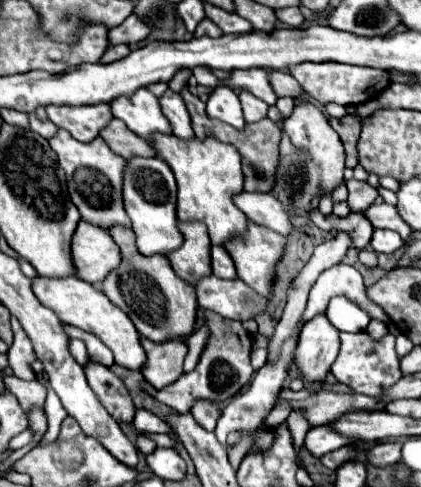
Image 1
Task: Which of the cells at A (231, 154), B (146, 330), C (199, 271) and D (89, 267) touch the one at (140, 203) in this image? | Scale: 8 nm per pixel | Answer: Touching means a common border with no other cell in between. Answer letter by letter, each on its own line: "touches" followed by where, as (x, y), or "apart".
A: touches (176, 184)
B: touches (140, 251)
C: touches (181, 235)
D: apart

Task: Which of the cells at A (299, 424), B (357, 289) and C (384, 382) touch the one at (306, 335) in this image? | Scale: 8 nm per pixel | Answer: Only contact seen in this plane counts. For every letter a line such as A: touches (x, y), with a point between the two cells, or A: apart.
A: apart
B: touches (313, 317)
C: touches (338, 351)

